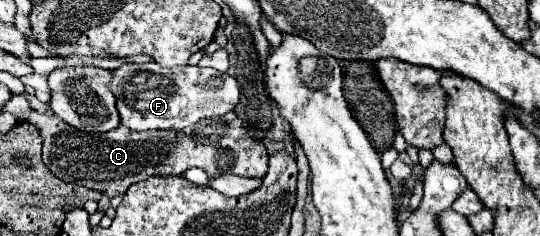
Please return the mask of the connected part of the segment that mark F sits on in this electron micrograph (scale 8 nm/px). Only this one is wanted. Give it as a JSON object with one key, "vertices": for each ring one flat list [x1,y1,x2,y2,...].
{"vertices":[[157,62,121,64,113,70,111,90,115,90,121,124,131,130,179,130,199,122,201,118,223,116,239,102,239,82,233,76,201,66,163,68]]}

